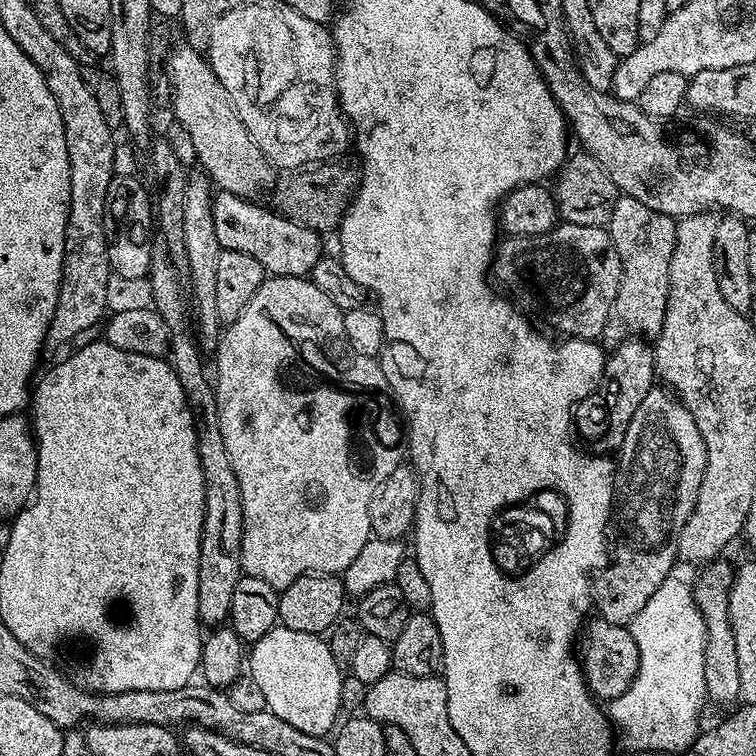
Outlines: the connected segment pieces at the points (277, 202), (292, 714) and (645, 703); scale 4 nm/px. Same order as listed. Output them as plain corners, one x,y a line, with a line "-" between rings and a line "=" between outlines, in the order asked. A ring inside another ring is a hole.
325,162
315,166
305,166
299,170
289,171
275,181
271,189
271,207
287,220
298,222
310,230
321,234
335,233
340,226
340,220
348,210
356,187
360,184
360,170
355,163
=
274,627
251,645
246,668
262,694
266,694
267,711
278,714
278,718
302,730
302,734
327,737
337,727
342,716
340,695
345,673
334,662
323,635
=
673,574
654,590
650,602
638,610
631,622
634,642
638,642
638,674
630,682
630,690
607,705
606,712
618,733
618,740
632,751
639,754
642,750
658,750
662,754
676,752
682,754
702,731
700,725
700,707
706,704
704,687
704,667
706,666
706,628
702,614
694,602
689,581
679,580

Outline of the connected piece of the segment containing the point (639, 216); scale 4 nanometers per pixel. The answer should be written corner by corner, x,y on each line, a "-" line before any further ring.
621,195
613,206
606,231
620,259
620,285
604,327
603,339
619,342
635,336
655,337
664,321
668,301
676,220
666,214
658,214
658,210
650,210
650,206
642,206
638,198

